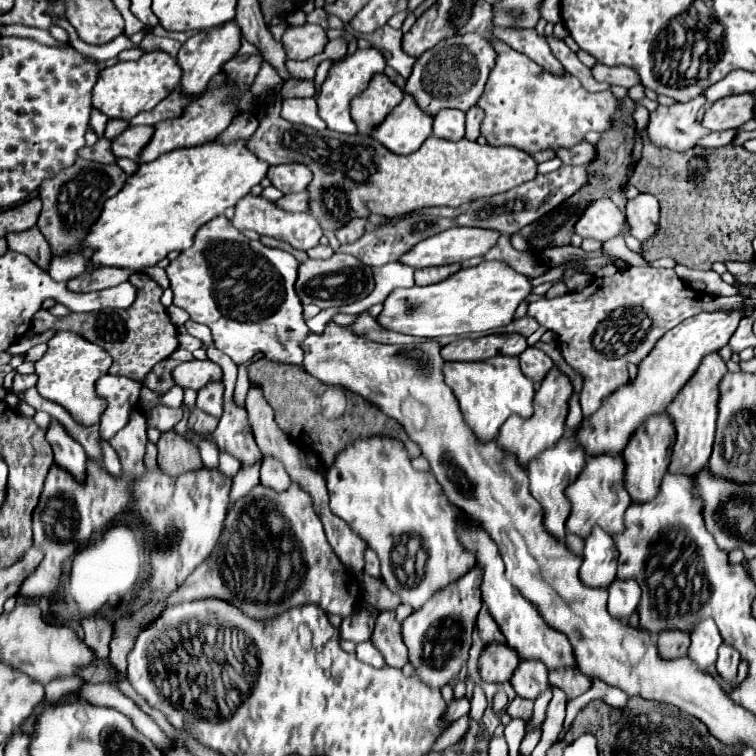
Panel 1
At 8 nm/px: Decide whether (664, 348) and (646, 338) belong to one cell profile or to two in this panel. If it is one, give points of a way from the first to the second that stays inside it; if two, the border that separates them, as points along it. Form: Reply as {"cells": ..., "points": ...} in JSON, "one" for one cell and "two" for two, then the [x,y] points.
{"cells":"two","points":[[637,365],[652,351],[654,344],[666,332],[680,324],[680,322],[684,322],[684,320],[697,316],[702,312],[735,311]]}

